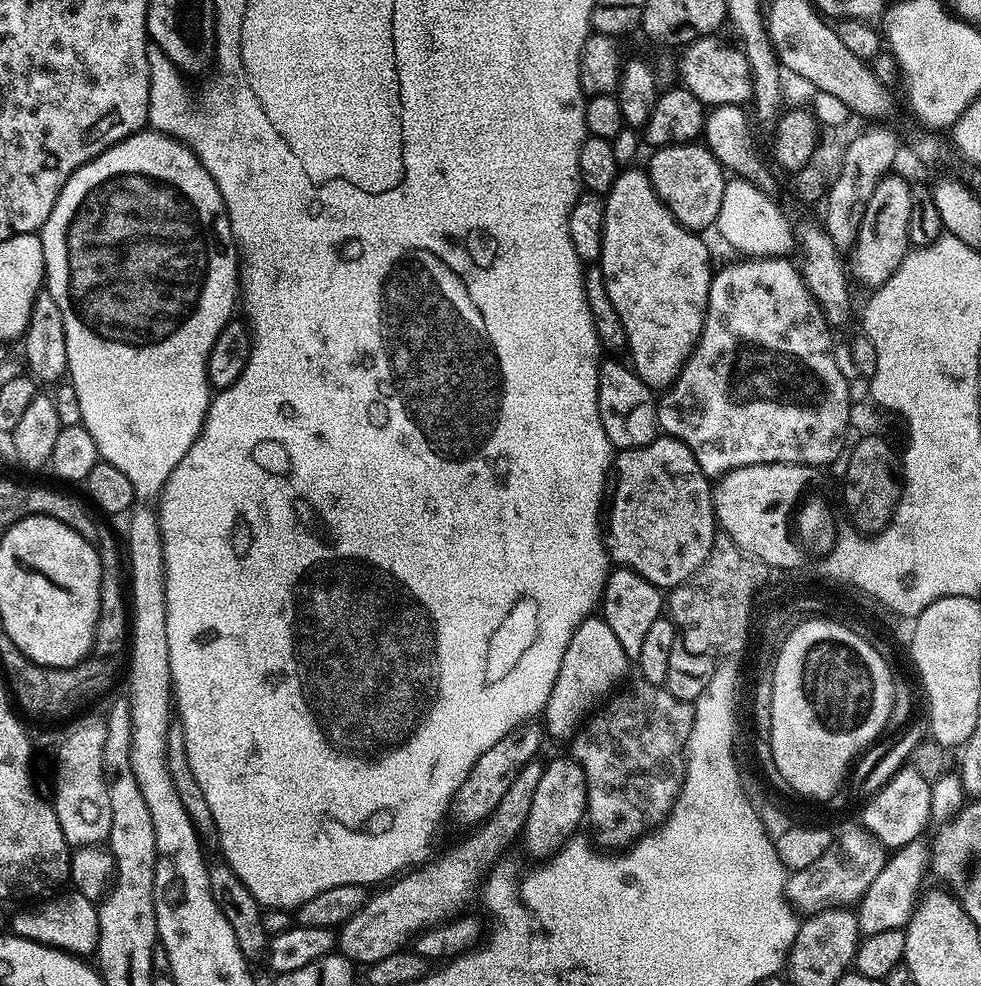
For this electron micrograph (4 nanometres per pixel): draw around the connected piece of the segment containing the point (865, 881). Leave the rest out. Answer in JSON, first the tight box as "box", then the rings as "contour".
{"box":[788,827,886,914],"contour":[[[855,827],[841,836],[839,833],[826,854],[822,854],[822,858],[816,859],[811,866],[806,866],[806,870],[798,870],[789,875],[788,898],[801,913],[811,914],[824,908],[855,905],[866,894],[870,882],[882,874],[886,863],[884,845],[864,831],[863,827]]]}

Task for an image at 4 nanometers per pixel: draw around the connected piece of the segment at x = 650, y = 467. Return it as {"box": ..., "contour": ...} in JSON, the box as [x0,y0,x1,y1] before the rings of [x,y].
{"box":[602,434,718,590],"contour":[[[660,434],[655,440],[641,448],[626,448],[617,451],[610,465],[610,479],[606,485],[606,495],[602,505],[602,535],[604,537],[604,549],[608,552],[609,561],[613,565],[629,568],[642,574],[642,578],[646,578],[646,582],[650,582],[654,587],[661,590],[671,590],[684,584],[686,578],[695,575],[698,566],[702,566],[702,562],[706,562],[706,554],[710,554],[710,550],[714,546],[714,538],[718,535],[716,507],[712,505],[713,491],[714,488],[709,477],[705,476],[703,470],[698,466],[694,454],[690,454],[688,447],[672,436]]]}

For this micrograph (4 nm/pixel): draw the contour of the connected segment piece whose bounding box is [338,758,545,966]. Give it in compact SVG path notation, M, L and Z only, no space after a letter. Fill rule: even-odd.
M540 758L522 766L518 778L514 778L510 790L506 790L506 798L498 802L491 816L475 829L474 832L477 832L465 844L458 845L434 864L427 863L409 874L393 879L377 891L381 892L373 900L372 897L365 899L362 910L358 910L354 918L338 929L339 955L351 960L353 965L367 966L401 951L423 928L431 928L434 924L455 917L463 909L460 907L475 894L476 887L478 892L480 878L488 863L506 849L516 835L519 837L523 833L544 766L545 761Z

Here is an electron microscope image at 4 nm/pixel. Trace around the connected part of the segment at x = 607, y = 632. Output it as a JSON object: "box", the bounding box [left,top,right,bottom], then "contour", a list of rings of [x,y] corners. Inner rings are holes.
{"box":[544,616,630,741],"contour":[[[591,616],[579,624],[578,630],[571,636],[566,652],[559,667],[558,678],[555,679],[554,689],[544,711],[545,733],[549,739],[569,741],[573,739],[581,726],[618,686],[616,685],[626,674],[630,658],[619,645],[618,638],[603,617]]]}

